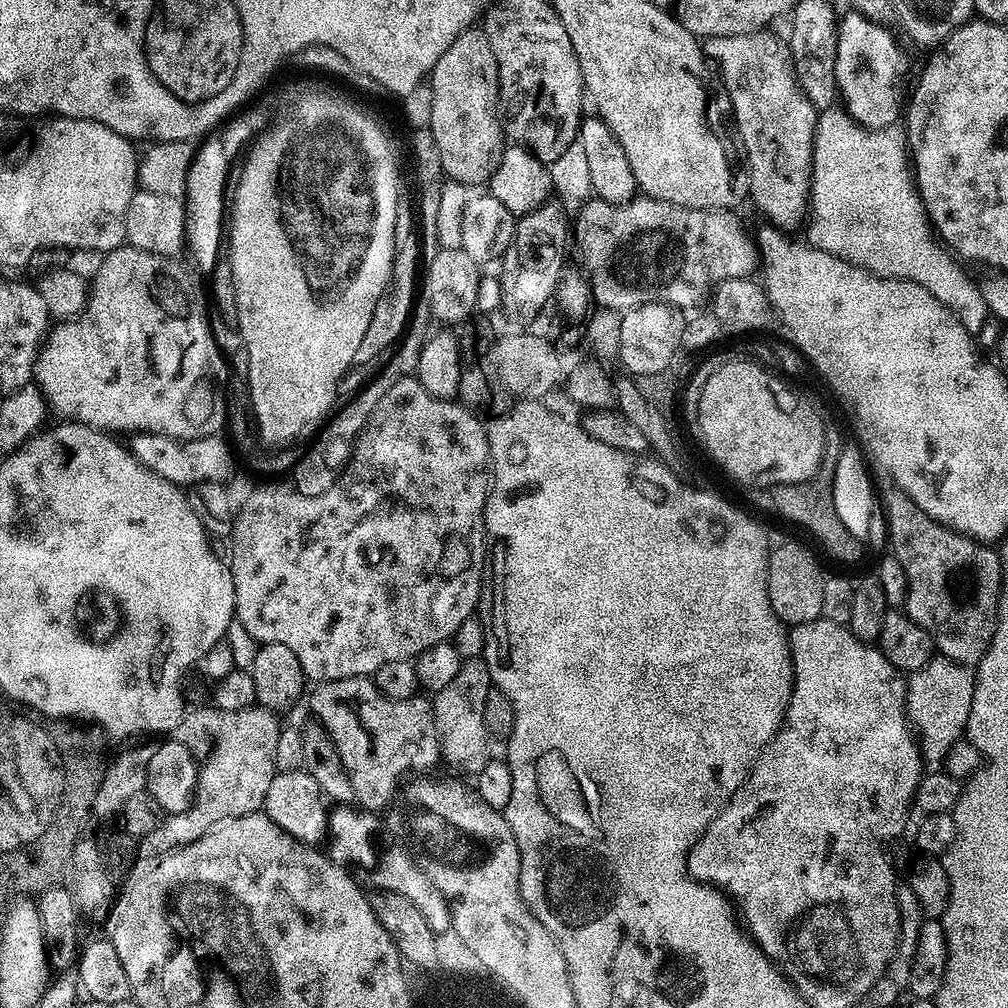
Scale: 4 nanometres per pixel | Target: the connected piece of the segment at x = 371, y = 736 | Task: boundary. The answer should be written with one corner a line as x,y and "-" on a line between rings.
367,676
325,680
313,688
316,689
312,692
311,715
330,734
338,750
338,758
342,760
345,774
350,780
350,786
354,786
355,803
361,809
383,809
393,799
392,790
396,786
396,776
402,775
408,767
424,768
441,759
440,743
436,741
436,728
432,722
432,706
423,695
417,694
410,700
391,700
378,691
375,679

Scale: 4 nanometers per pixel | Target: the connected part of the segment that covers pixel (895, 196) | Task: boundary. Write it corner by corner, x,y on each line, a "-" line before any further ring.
845,119
844,128
832,132
832,156
817,155
812,161
812,195
810,219
807,221
807,243
826,254
865,268
874,276
890,280
909,280
934,294
966,326
966,330
979,334
990,313
979,292
979,283
972,282
964,273
965,265
947,247
942,246
934,231
920,193
916,191
910,171
910,149
903,127
864,127
855,120

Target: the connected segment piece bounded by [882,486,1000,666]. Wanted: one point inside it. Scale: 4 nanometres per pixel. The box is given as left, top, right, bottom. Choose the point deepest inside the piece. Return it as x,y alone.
953,582

